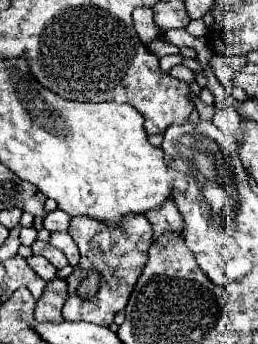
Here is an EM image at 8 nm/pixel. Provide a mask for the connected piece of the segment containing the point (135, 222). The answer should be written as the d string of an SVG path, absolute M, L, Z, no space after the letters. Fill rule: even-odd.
M128 215L124 223L118 227L106 227L88 217L74 217L70 219L70 237L76 241L80 249L80 263L74 267L68 281L68 299L62 309L66 321L86 321L108 327L114 321L114 315L122 311L128 303L128 297L148 261L148 247L152 243L152 227L144 215ZM98 271L100 275L100 289L94 297L82 299L78 293L78 285L90 273Z

